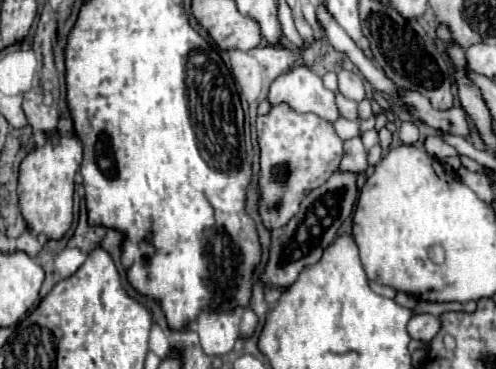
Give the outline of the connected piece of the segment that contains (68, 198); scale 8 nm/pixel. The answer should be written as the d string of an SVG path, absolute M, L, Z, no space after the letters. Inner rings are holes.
M59 132L49 134L45 146L35 148L23 160L21 172L19 172L17 194L19 194L21 214L23 214L27 226L33 234L45 236L47 240L61 240L65 236L65 232L71 228L71 222L73 222L73 186L75 186L75 174L79 170L79 164L81 164L81 144L79 144L77 136L63 136Z

